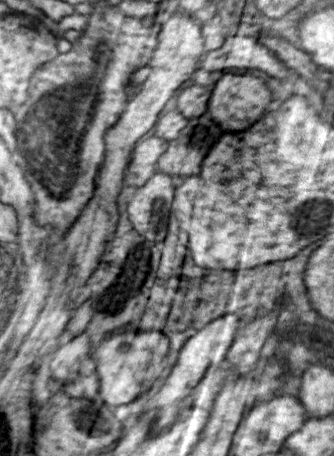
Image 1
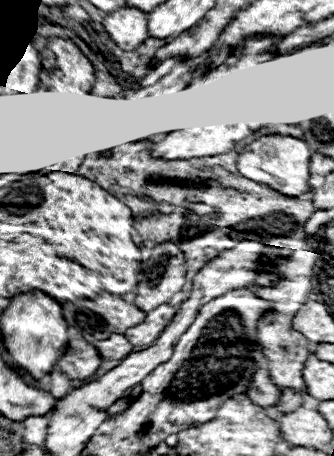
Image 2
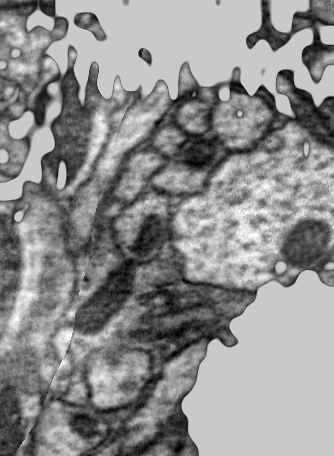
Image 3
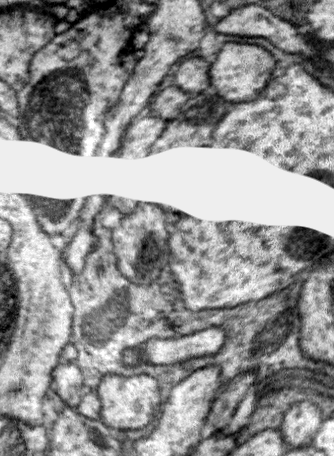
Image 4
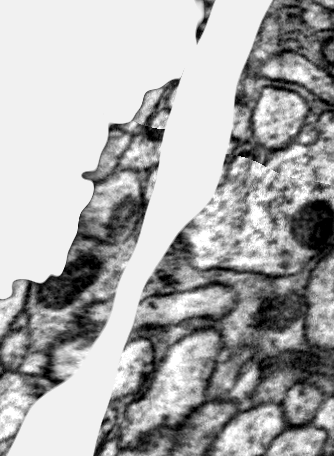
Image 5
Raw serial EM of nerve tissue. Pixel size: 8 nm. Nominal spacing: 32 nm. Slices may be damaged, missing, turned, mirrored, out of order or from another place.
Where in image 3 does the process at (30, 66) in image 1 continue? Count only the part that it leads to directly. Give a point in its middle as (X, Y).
(20, 36)

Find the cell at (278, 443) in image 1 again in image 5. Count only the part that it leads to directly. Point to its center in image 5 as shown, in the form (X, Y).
(245, 436)

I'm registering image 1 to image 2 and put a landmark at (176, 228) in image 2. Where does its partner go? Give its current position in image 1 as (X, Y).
(152, 255)

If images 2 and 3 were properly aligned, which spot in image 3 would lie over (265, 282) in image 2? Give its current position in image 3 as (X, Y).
(51, 219)

